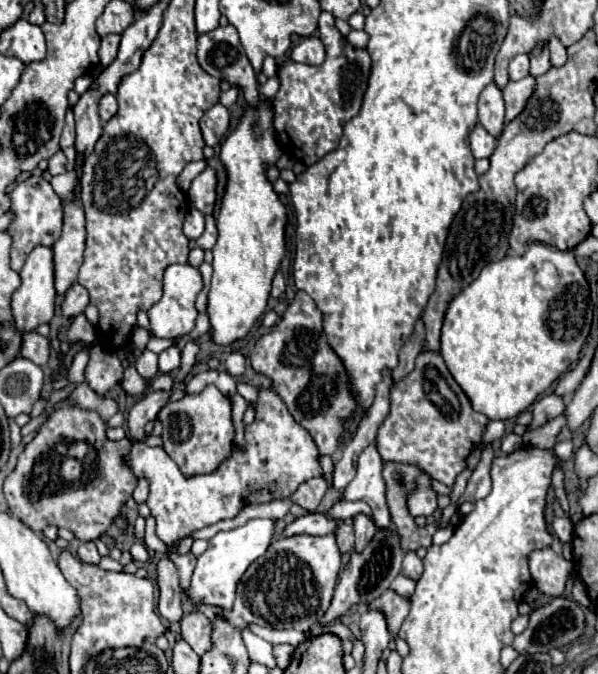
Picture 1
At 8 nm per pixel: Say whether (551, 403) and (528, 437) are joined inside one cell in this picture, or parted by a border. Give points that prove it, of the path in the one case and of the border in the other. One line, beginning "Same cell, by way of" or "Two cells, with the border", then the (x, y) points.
Two cells, with the border (529, 427), (539, 428), (540, 426), (542, 426), (542, 424), (547, 424), (550, 420), (556, 418), (556, 416), (560, 416), (560, 414), (564, 413)

